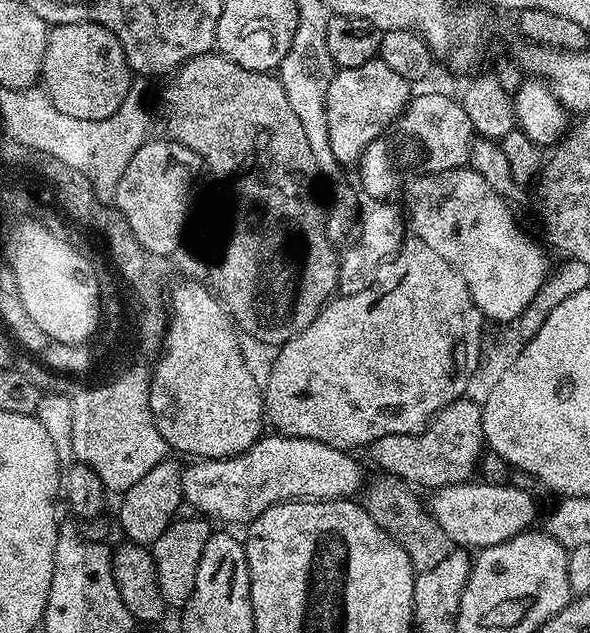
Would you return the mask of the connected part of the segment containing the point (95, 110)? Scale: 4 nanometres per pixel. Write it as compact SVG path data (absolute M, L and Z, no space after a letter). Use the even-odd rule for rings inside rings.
M89 21L49 28L40 76L43 90L58 110L88 120L106 120L114 116L134 78L123 43L106 27Z

